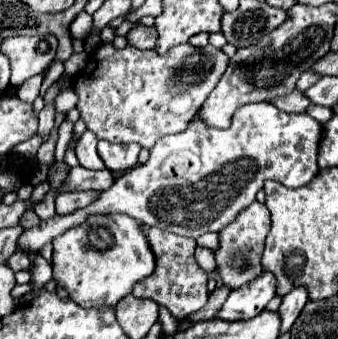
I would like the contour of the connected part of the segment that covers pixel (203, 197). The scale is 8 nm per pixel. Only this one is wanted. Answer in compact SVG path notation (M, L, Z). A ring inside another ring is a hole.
M269 102L241 106L227 130L207 126L197 112L187 130L163 136L151 148L147 164L117 178L117 182L101 194L93 204L67 216L53 216L35 228L29 228L17 240L25 252L37 252L53 238L85 222L91 214L129 214L179 236L201 236L205 232L223 230L233 218L255 200L265 180L275 180L287 188L301 188L317 174L317 140L321 124L307 114L285 114Z

